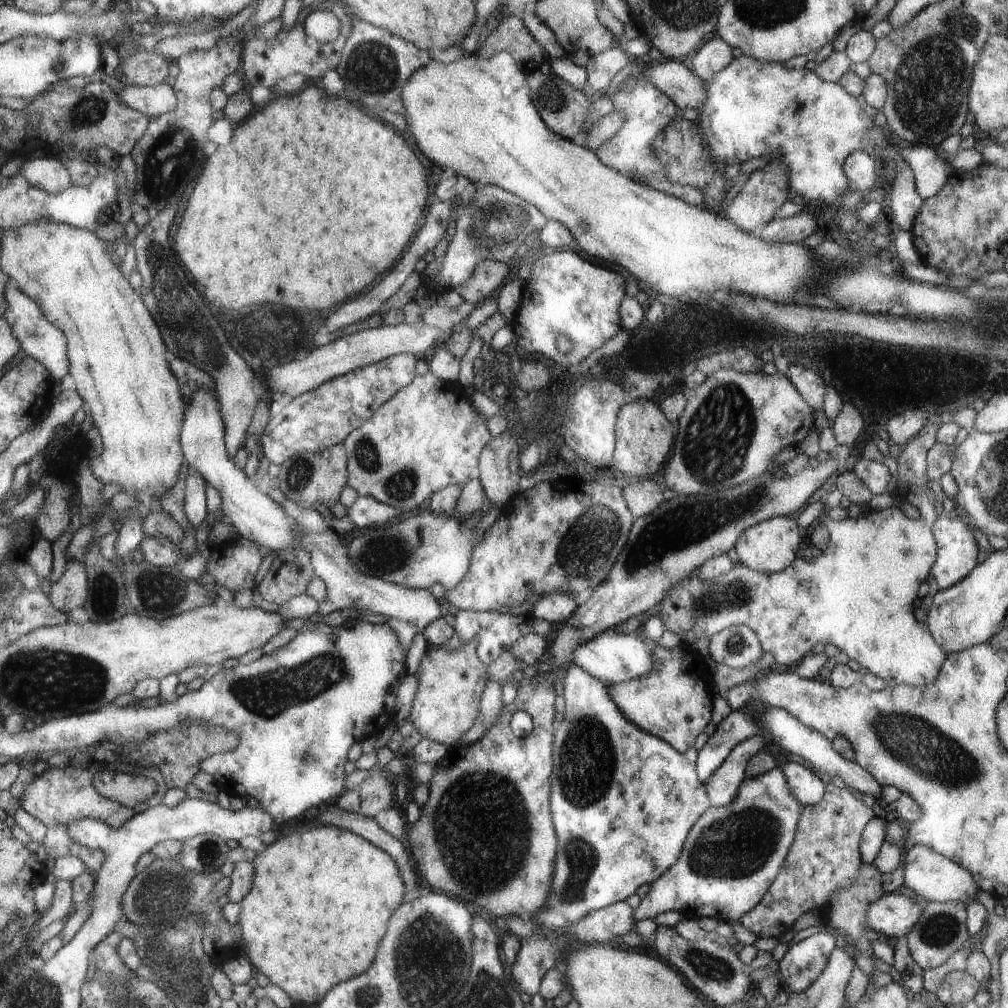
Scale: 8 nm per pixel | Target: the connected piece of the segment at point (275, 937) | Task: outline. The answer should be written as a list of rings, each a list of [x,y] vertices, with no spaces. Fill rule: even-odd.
[[[315,826],[307,832],[295,832],[295,834],[289,834],[281,840],[277,840],[275,844],[267,846],[267,850],[259,852],[257,858],[252,860],[255,864],[255,882],[253,882],[253,890],[249,896],[245,896],[245,900],[241,902],[241,918],[239,918],[239,926],[243,930],[242,934],[245,936],[245,950],[246,955],[257,972],[261,970],[265,976],[269,976],[271,983],[281,986],[284,992],[293,1000],[294,1005],[300,1003],[309,1004],[309,1006],[320,1005],[324,1001],[327,990],[333,986],[333,984],[339,984],[347,978],[353,978],[361,972],[365,972],[375,956],[377,956],[377,946],[379,942],[383,940],[385,932],[387,932],[387,924],[389,924],[389,918],[393,916],[393,912],[403,904],[403,896],[407,892],[405,888],[405,882],[399,874],[399,868],[395,864],[395,860],[379,850],[377,846],[373,846],[369,840],[349,832],[349,830],[343,830],[343,828],[335,828],[335,826]]]

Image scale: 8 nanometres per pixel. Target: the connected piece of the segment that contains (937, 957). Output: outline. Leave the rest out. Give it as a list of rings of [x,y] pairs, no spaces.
[[[926,901],[919,920],[904,936],[909,956],[922,969],[936,968],[950,958],[953,952],[963,948],[972,939],[967,934],[965,926],[966,908],[963,902],[935,902]]]

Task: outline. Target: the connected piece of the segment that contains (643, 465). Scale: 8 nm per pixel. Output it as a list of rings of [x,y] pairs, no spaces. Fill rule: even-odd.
[[[628,400],[615,414],[615,442],[609,468],[626,476],[660,475],[674,441],[674,424],[664,416],[653,400]]]

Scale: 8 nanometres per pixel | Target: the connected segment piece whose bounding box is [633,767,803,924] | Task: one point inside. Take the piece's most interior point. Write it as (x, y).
(731, 854)

